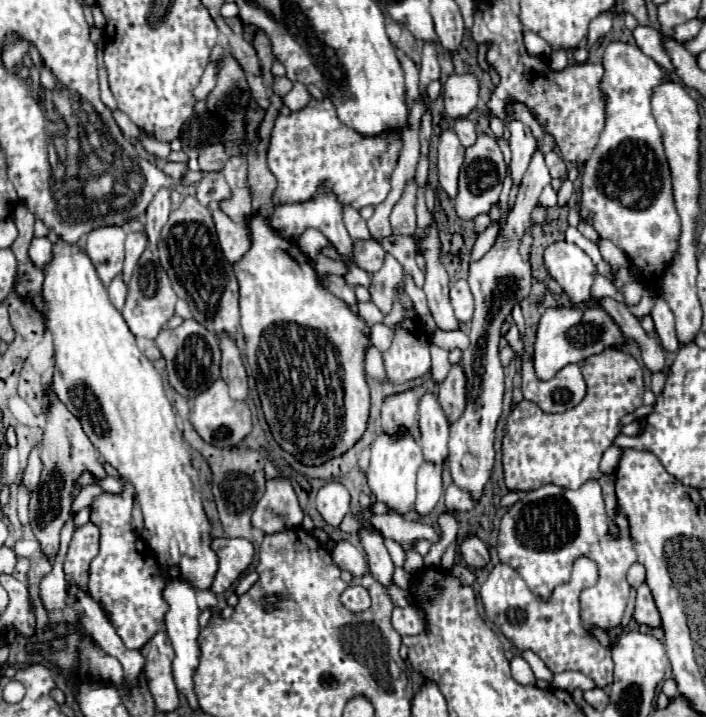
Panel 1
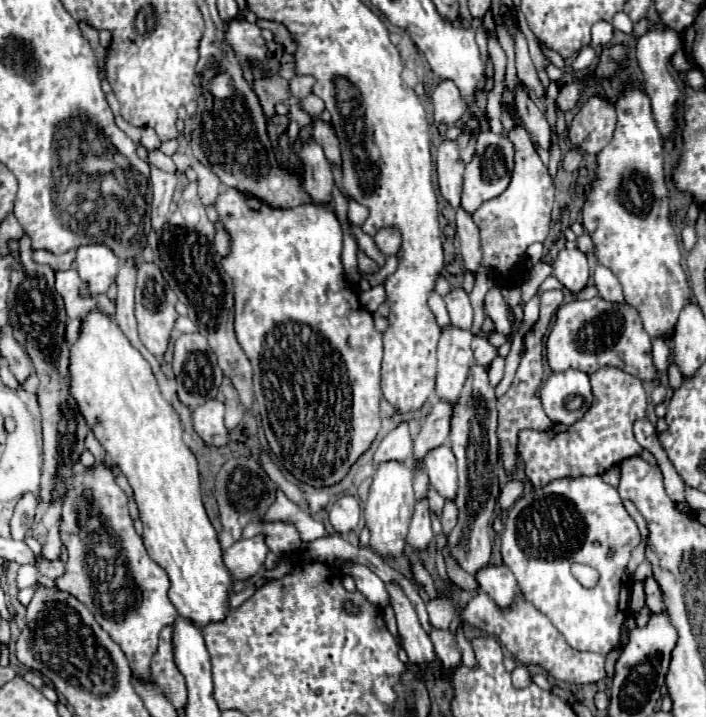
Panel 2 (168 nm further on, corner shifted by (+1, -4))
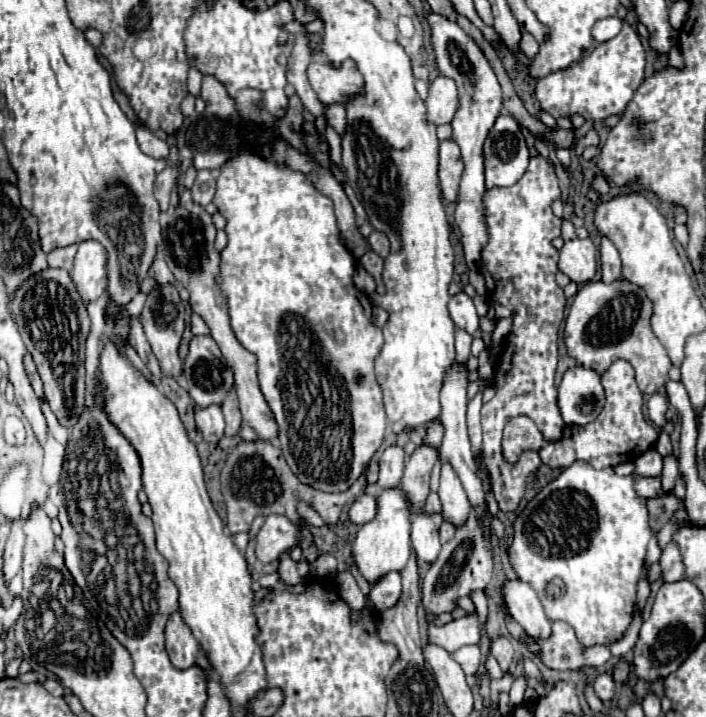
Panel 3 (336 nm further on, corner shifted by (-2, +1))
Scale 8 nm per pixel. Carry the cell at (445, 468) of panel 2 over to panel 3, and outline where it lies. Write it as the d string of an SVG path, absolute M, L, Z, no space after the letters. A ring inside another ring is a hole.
M444 464L440 474L438 496L442 502L442 518L450 522L454 528L464 526L470 514L470 502L466 492L462 490L462 482L450 464Z

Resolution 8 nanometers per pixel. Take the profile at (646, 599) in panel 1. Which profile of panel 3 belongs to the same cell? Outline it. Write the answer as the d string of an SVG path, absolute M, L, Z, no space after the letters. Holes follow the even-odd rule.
M670 542L660 558L660 566L662 566L662 580L664 582L676 582L680 578L684 578L684 562L682 562L682 554L678 550L678 546L674 542Z

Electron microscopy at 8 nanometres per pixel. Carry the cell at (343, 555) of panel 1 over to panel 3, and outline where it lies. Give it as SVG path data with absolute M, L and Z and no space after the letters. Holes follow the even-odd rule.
M390 572L384 578L380 578L370 588L370 600L376 604L378 612L384 612L392 608L400 598L402 586L400 586L400 572Z

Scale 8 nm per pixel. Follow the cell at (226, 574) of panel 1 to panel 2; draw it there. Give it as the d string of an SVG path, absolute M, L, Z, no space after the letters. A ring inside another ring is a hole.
M261 535L253 539L235 541L229 549L223 551L223 563L229 569L233 581L247 581L263 565L265 555L269 553Z

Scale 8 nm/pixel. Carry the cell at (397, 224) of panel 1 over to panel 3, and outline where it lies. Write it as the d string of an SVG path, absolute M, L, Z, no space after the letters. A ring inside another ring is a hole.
M374 230L374 232L370 234L368 242L370 242L372 250L374 250L378 256L382 256L382 258L386 258L386 256L388 256L388 252L390 252L390 242L388 242L388 238L386 238L382 232Z

